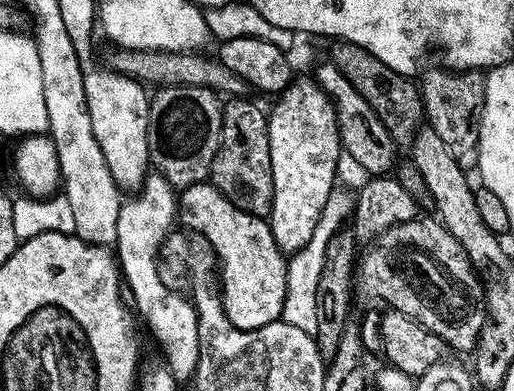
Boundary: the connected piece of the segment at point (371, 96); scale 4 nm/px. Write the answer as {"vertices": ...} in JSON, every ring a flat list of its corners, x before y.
{"vertices":[[337,41,332,46,331,62,337,66,339,73,347,77,347,81,351,81,351,85,363,97,363,101,367,101,367,105,371,105,377,111,387,133,391,133,398,148,412,148,415,137,423,126,423,108,418,84,408,75,395,73,395,69,383,65,383,61,375,57,375,53,367,53,367,49,359,45]]}

